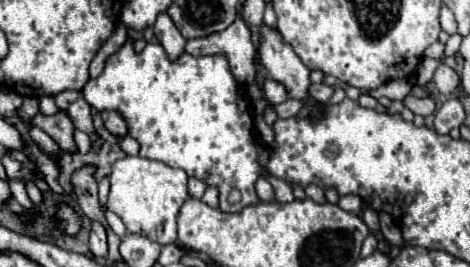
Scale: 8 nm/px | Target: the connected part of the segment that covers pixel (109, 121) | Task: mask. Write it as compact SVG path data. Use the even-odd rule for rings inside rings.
M104 112L102 114L102 120L104 120L104 124L106 124L106 128L108 128L110 134L114 134L118 138L124 138L126 136L128 126L126 126L124 118L118 112Z

